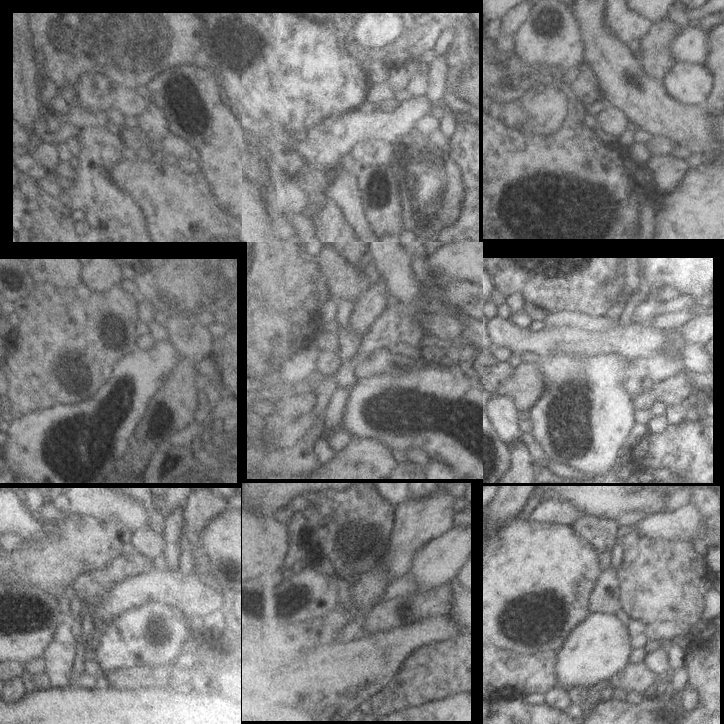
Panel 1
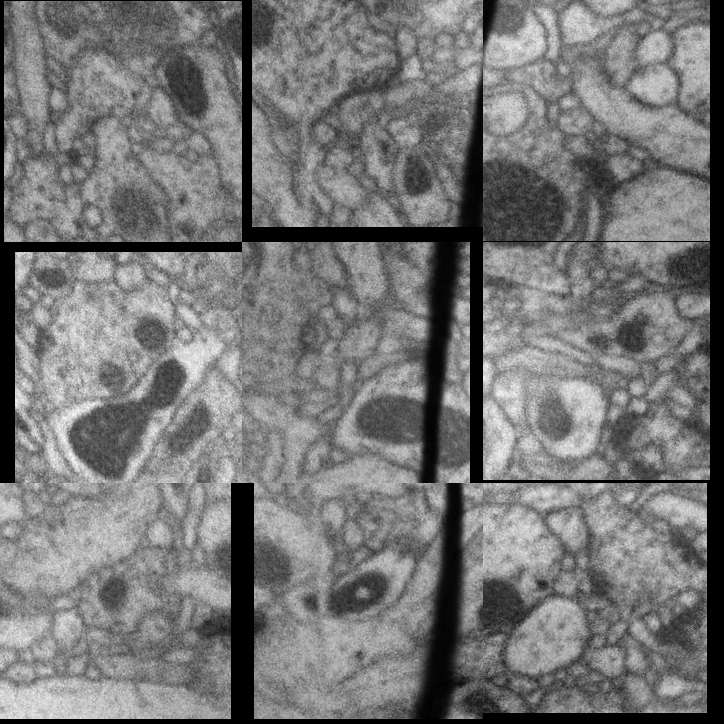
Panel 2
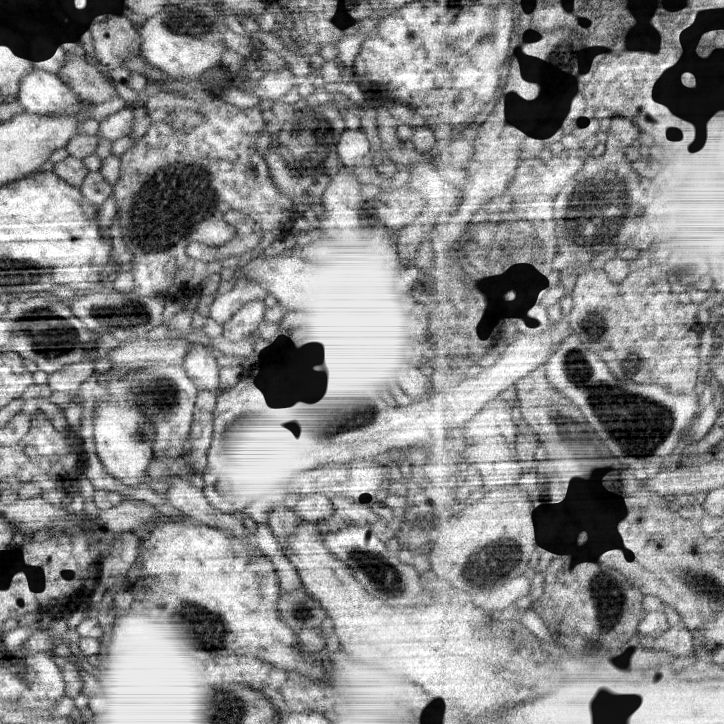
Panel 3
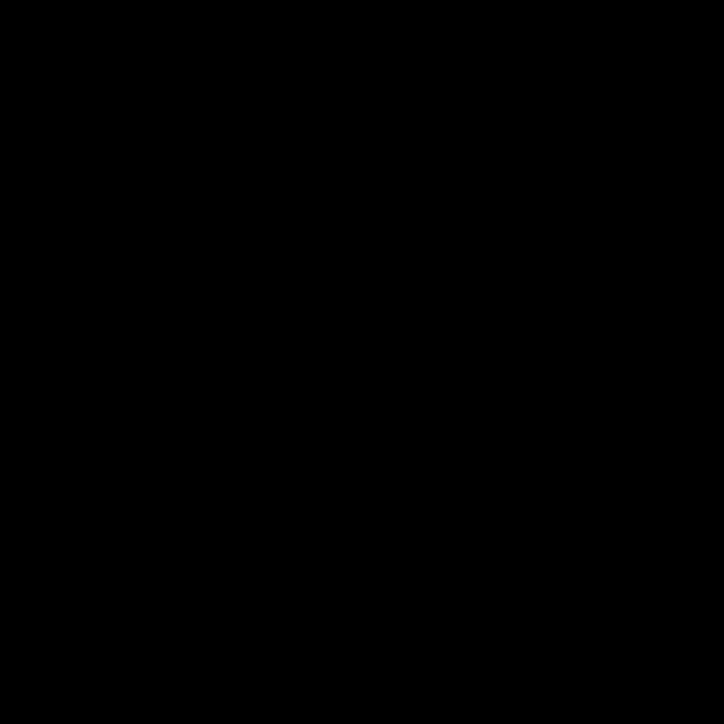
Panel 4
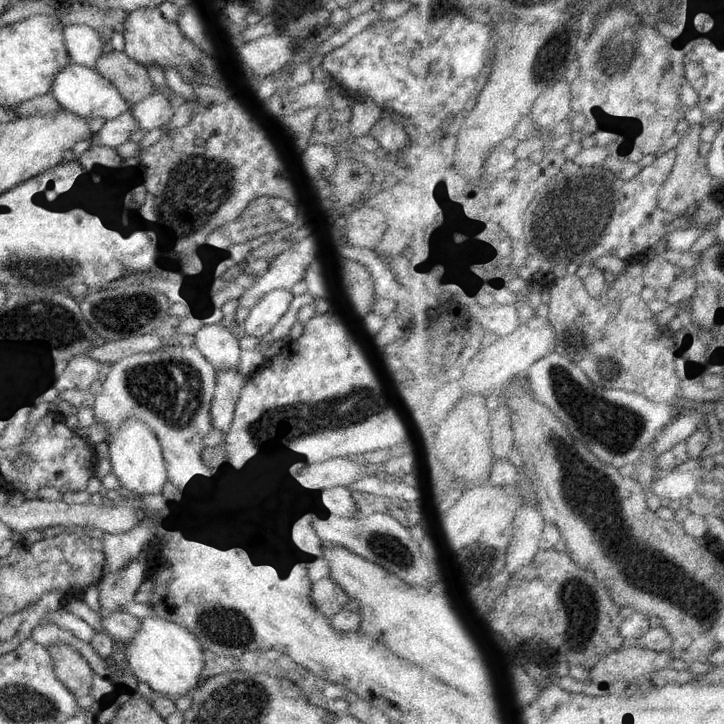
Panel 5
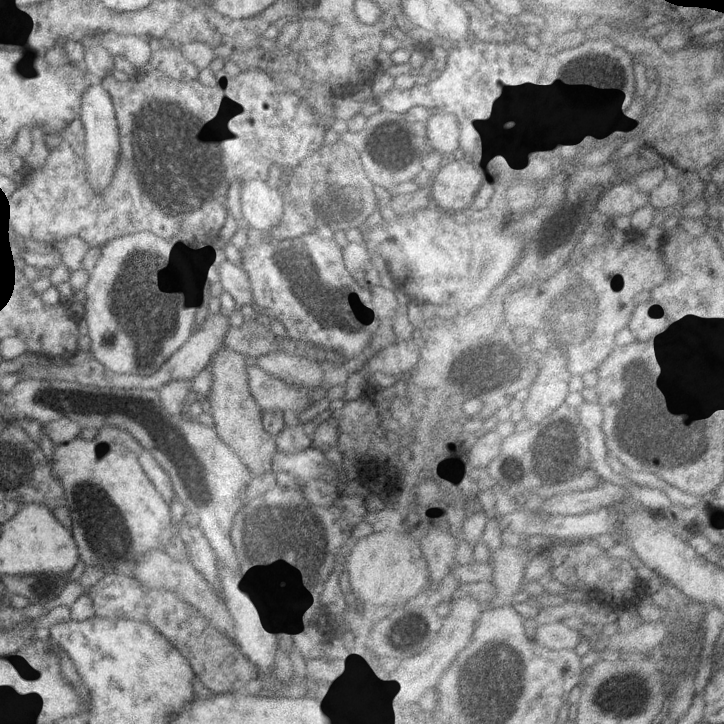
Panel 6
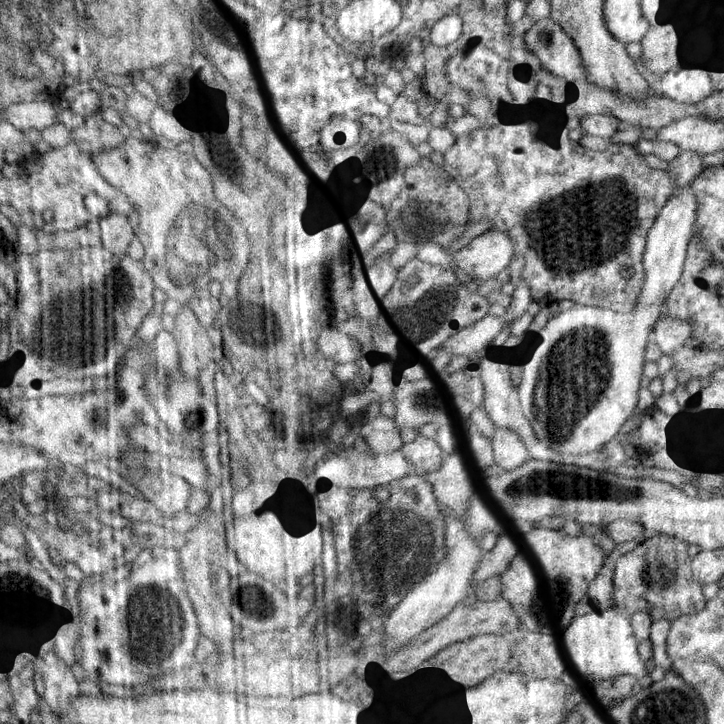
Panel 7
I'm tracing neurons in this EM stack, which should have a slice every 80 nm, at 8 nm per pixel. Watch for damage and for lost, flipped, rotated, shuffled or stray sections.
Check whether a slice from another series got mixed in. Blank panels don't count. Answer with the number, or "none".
none

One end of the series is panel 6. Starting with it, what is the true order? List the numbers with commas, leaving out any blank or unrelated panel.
6, 7, 1, 2, 3, 5

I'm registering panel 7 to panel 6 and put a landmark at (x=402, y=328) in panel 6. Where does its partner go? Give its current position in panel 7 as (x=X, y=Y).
(x=340, y=313)

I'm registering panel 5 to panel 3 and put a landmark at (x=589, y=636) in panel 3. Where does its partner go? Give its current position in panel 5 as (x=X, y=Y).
(x=564, y=647)

